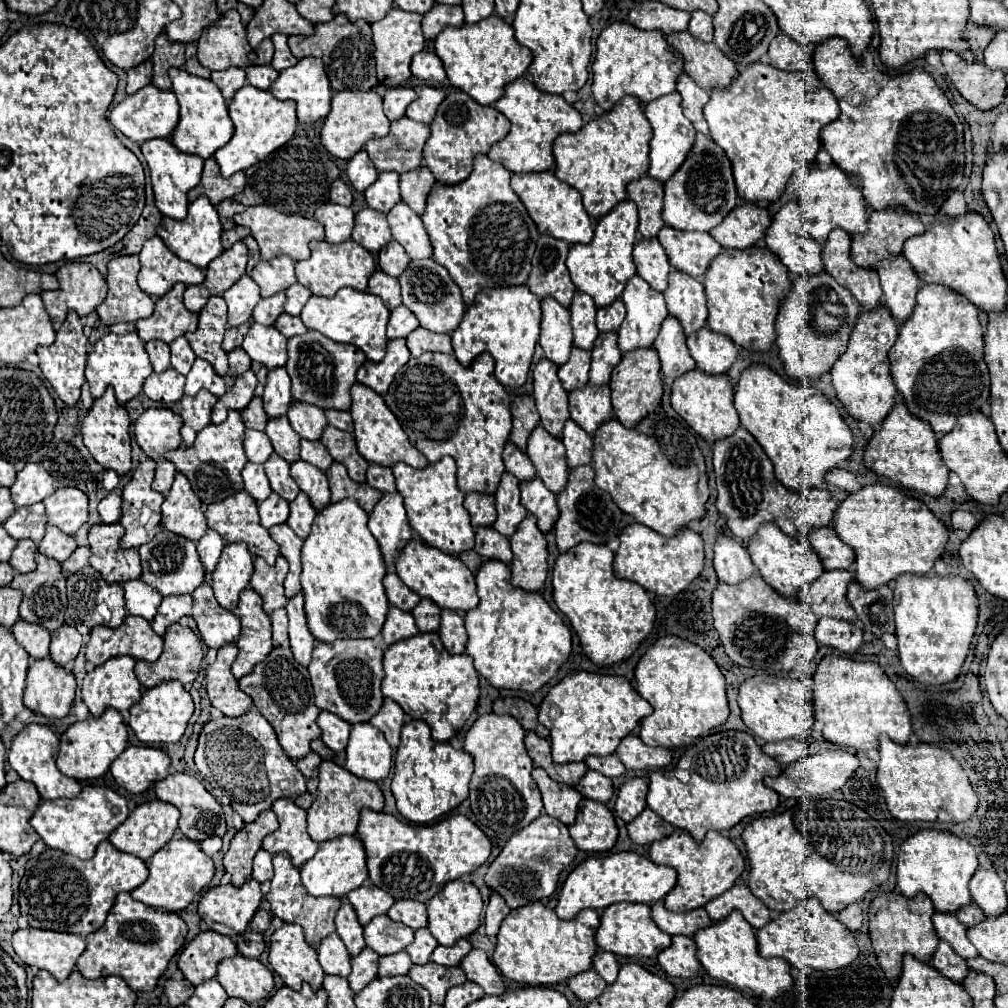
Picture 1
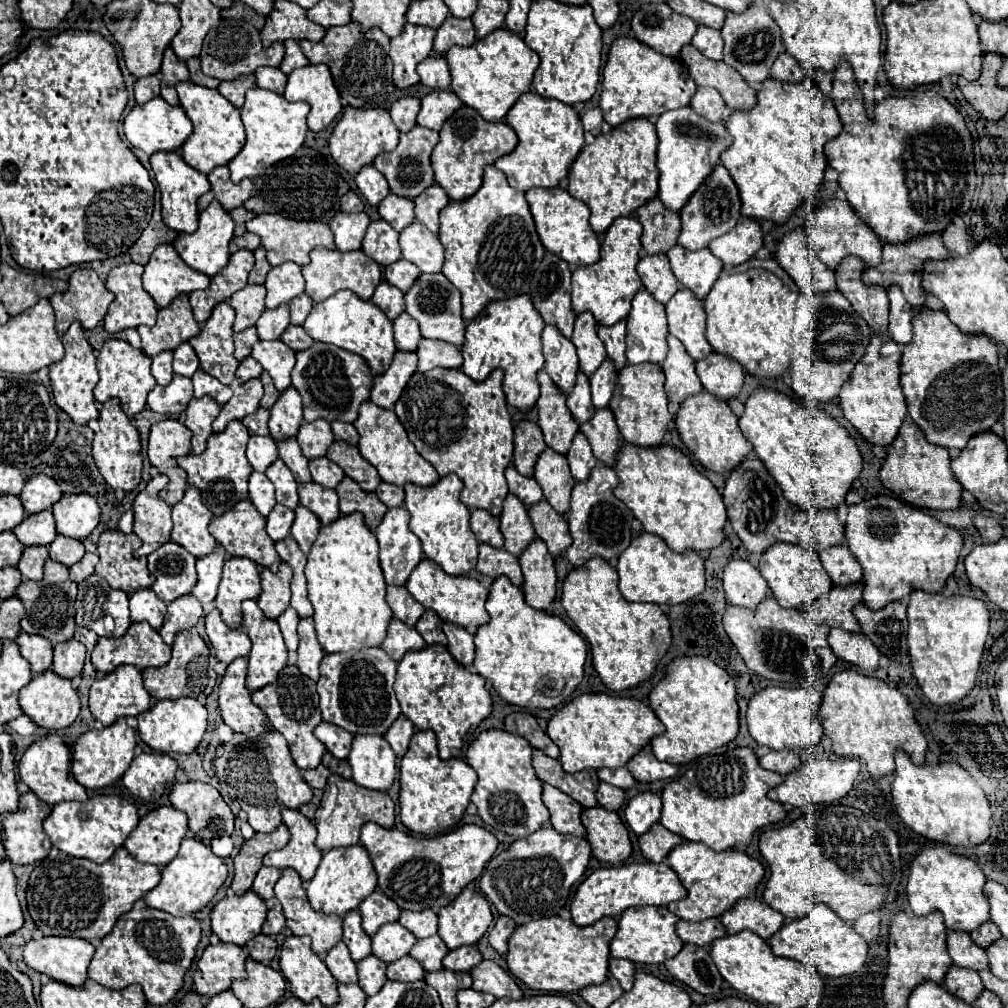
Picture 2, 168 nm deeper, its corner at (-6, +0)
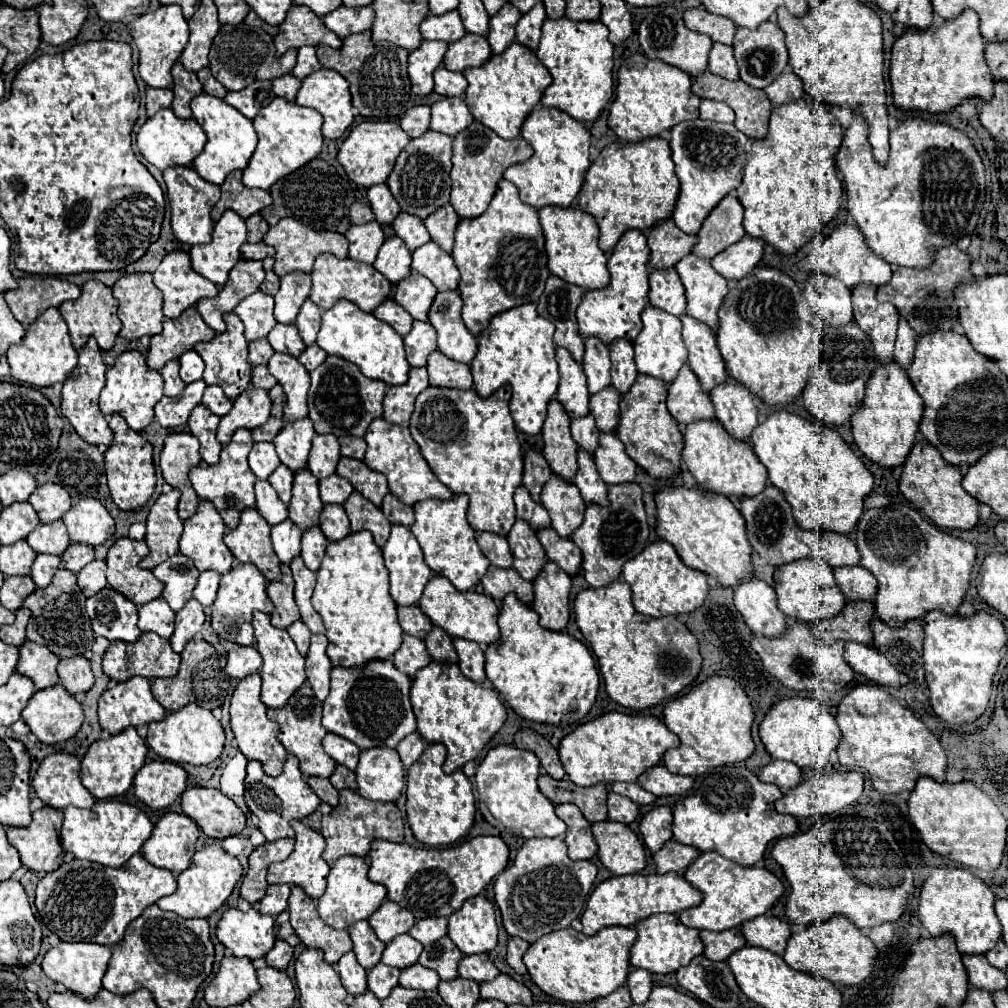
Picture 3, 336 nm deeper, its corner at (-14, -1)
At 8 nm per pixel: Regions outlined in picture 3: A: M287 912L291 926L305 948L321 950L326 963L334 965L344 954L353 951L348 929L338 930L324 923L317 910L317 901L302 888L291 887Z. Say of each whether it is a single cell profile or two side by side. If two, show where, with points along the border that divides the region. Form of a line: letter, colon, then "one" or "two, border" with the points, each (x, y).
A: one

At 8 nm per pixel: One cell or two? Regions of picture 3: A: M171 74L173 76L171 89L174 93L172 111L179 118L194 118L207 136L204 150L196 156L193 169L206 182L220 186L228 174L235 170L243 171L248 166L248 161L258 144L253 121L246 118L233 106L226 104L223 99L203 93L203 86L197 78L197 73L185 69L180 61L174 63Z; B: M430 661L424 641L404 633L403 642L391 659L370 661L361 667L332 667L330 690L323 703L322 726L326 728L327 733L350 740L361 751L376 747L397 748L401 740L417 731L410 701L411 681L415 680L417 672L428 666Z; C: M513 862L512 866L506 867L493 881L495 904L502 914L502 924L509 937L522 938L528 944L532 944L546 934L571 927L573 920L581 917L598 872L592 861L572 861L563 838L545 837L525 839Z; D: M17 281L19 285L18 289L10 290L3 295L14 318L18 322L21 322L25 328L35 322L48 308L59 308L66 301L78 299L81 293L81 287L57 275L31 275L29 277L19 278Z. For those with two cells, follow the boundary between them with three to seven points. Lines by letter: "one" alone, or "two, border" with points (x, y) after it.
A: two, border (202, 93), (197, 94), (190, 101), (190, 111), (193, 117)
B: two, border (391, 659), (393, 664), (410, 681)
C: one
D: one

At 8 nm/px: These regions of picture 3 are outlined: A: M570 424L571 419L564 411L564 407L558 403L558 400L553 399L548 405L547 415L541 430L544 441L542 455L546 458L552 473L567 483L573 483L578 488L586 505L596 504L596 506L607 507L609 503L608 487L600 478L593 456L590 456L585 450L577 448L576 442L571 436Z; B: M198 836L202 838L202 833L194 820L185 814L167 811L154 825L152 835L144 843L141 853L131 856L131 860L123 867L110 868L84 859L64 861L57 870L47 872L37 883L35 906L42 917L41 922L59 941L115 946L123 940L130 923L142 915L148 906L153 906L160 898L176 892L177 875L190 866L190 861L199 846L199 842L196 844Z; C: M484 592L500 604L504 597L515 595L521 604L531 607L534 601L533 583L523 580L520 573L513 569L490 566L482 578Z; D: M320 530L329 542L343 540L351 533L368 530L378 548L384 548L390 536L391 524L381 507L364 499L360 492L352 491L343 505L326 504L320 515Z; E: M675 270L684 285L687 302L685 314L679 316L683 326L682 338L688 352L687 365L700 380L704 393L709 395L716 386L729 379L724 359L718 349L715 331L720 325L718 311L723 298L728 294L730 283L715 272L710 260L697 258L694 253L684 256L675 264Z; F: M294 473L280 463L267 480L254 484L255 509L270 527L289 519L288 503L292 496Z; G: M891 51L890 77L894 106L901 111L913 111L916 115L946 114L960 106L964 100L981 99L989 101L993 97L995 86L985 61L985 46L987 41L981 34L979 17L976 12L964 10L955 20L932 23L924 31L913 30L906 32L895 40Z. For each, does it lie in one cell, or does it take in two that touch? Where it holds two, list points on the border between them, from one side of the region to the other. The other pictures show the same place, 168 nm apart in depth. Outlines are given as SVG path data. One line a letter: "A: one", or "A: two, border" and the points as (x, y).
A: two, border (578, 449), (576, 454), (577, 467), (573, 482)
B: two, border (141, 853), (152, 864), (169, 869), (176, 875)
C: one
D: two, border (343, 505), (348, 519), (351, 532)
E: two, border (685, 314), (705, 323), (714, 331)
F: two, border (266, 481), (271, 485), (277, 497), (286, 505)
G: one

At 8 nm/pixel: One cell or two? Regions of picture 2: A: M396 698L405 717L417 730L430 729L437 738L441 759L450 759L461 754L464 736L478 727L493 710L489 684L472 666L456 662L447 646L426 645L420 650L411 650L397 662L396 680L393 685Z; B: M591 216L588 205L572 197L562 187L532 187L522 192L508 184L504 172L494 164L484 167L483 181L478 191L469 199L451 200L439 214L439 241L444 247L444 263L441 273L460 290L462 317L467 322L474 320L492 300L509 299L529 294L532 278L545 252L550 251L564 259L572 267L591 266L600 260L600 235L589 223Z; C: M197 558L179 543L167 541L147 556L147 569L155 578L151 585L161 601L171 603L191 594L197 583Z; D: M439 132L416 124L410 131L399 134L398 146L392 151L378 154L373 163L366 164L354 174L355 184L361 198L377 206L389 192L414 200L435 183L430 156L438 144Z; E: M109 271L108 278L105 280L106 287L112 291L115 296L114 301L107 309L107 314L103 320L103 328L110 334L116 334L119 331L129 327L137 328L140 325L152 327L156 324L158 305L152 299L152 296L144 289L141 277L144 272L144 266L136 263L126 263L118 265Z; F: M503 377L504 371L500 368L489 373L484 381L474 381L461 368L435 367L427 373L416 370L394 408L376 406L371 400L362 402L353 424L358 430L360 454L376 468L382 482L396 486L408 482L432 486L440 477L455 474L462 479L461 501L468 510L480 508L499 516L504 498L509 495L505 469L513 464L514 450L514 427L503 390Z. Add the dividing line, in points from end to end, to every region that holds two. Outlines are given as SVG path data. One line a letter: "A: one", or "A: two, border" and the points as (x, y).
A: one
B: two, border (525, 192), (525, 200), (529, 206), (535, 230), (541, 244), (547, 250)
C: one
D: two, border (373, 163), (373, 166), (384, 177), (390, 191)
E: one
F: two, border (393, 408), (392, 410), (403, 426), (409, 441), (440, 476)

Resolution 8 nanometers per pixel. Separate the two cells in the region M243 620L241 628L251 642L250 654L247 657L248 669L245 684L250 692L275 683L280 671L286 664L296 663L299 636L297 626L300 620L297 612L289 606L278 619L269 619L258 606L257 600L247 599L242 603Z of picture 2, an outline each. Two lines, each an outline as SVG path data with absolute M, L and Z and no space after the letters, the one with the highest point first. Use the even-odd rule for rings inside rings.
M247 599L242 603L243 620L241 628L246 632L251 642L250 654L247 657L248 669L245 684L250 692L275 683L280 671L288 664L288 651L281 635L281 629L276 620L269 619L258 606L257 600Z
M289 606L276 622L281 629L281 635L286 644L288 651L288 663L296 663L297 660L297 649L299 646L299 636L297 633L297 626L300 620L297 612L293 610L292 606Z

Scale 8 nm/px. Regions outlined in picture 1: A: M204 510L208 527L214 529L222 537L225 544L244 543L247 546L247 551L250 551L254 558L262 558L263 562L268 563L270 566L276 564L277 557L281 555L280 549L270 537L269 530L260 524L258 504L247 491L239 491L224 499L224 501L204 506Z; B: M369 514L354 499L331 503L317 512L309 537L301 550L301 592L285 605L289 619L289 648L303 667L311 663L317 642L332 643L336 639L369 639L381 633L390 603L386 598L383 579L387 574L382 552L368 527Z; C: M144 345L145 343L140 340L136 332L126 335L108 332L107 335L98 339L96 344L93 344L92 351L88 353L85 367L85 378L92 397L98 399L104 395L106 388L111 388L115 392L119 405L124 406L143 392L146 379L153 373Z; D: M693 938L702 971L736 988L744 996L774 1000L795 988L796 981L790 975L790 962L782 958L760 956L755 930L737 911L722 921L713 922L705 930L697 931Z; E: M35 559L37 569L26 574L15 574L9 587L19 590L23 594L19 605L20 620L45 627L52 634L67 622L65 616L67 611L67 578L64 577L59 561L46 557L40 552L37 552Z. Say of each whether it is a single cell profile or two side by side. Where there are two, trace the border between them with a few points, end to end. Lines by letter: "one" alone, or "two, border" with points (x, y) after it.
A: one
B: two, border (302, 591), (306, 626), (309, 633), (317, 641)
C: one
D: one
E: one

